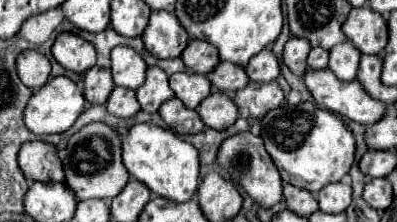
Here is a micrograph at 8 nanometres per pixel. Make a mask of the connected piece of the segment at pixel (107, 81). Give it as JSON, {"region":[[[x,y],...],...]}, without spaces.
{"region":[[[92,67],[84,75],[84,97],[90,105],[102,105],[106,103],[110,91],[114,89],[110,69]]]}

